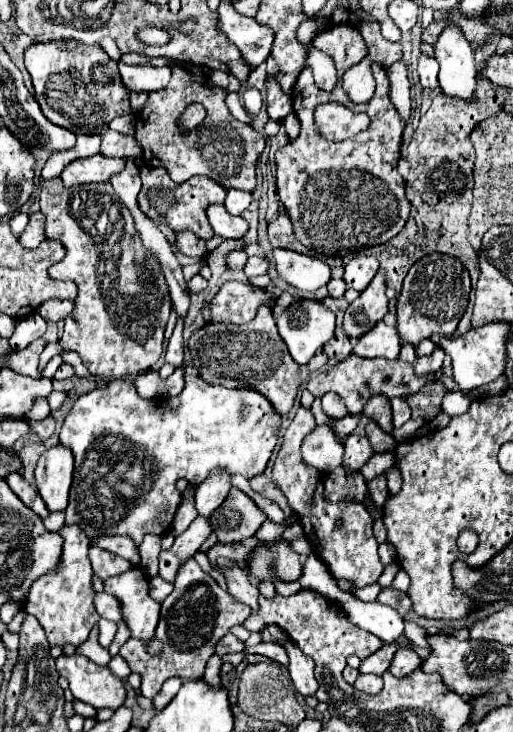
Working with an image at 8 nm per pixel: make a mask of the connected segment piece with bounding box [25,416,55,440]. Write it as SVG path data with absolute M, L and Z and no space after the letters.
M51 416L47 420L43 420L43 422L33 422L33 420L25 420L25 422L37 430L37 434L41 436L41 440L49 440L51 434L53 434L53 430L55 430L55 420Z

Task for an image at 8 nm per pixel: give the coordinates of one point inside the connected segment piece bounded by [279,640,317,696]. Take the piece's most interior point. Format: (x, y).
(300, 666)

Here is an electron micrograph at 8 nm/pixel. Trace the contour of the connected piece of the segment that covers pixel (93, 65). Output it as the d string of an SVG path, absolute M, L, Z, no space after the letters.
M75 40L31 44L25 50L25 66L33 78L43 114L57 126L75 134L103 134L113 118L131 114L131 92L119 80L117 62L99 44L87 46Z

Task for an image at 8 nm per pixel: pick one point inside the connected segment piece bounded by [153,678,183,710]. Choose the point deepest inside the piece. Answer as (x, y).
(170, 688)

